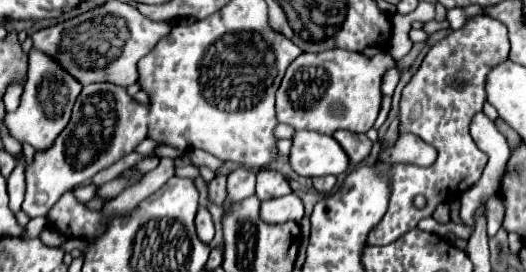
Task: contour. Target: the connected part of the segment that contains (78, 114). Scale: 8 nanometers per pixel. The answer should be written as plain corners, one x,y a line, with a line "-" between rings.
93,83
79,93
73,117
53,143
51,151
35,153
33,165
25,169
27,193
23,211
33,217
43,217
59,201
63,191
71,191
77,185
89,181
97,171
119,161
131,153
139,141
147,137
147,105
135,103
123,87
111,83

